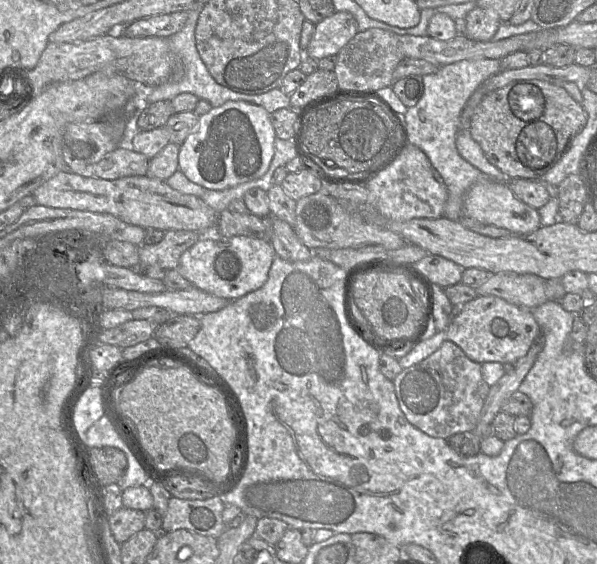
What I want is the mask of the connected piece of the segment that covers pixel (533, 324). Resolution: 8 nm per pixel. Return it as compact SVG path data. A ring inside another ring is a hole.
M491 295L478 296L459 307L445 331L447 340L457 344L469 359L479 364L515 363L527 355L540 336L540 327L533 317L533 310Z

